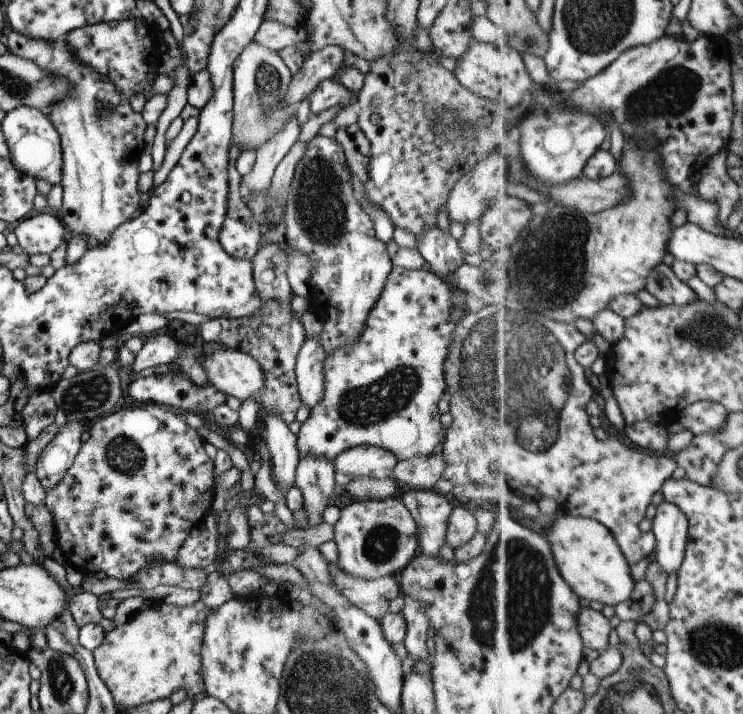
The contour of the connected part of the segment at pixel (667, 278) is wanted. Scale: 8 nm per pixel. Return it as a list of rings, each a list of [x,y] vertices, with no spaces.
[[[662,263],[657,266],[650,275],[648,290],[662,302],[666,304],[692,304],[696,300],[700,300],[700,296],[688,286],[674,270],[673,266]]]

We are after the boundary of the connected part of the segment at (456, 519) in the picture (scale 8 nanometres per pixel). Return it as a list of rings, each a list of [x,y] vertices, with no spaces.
[[[453,507],[447,524],[445,542],[453,549],[466,544],[477,533],[477,518],[468,508]]]

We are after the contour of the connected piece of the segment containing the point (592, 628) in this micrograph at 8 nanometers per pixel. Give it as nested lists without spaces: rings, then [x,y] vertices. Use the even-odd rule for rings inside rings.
[[[590,606],[582,608],[582,636],[586,640],[587,648],[603,653],[610,645],[610,618],[606,618],[602,611],[594,610]]]

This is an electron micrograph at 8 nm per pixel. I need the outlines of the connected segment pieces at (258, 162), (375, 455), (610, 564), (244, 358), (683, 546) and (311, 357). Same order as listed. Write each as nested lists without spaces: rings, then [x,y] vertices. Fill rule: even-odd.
[[[296,115],[284,124],[284,128],[276,131],[276,134],[262,144],[262,148],[256,150],[255,162],[252,170],[242,177],[242,200],[248,204],[248,198],[252,192],[262,192],[269,188],[276,166],[280,164],[284,155],[292,148],[301,132]]]
[[[358,445],[340,452],[334,460],[335,470],[356,478],[380,478],[392,474],[398,462],[393,452],[374,445]]]
[[[561,517],[554,521],[546,536],[553,541],[562,576],[583,599],[588,602],[598,600],[615,607],[632,598],[638,584],[638,580],[635,582],[632,578],[632,564],[614,532],[602,521],[588,517]]]
[[[222,348],[210,354],[201,352],[201,362],[206,376],[225,396],[234,396],[240,402],[248,398],[256,400],[256,406],[262,410],[264,394],[264,370],[260,364],[236,348]]]
[[[664,500],[657,510],[651,533],[658,536],[655,550],[658,562],[670,574],[678,573],[686,560],[690,527],[686,512],[678,504]]]
[[[318,335],[305,336],[296,357],[295,373],[300,400],[310,410],[318,406],[324,396],[324,360],[326,352]]]

